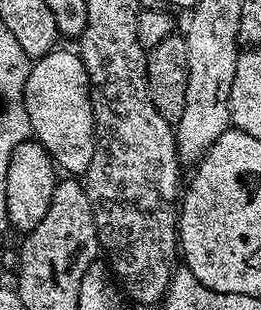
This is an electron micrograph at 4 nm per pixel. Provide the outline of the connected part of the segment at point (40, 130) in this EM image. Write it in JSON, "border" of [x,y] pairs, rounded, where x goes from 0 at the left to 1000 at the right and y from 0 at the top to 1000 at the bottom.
{"border":[[[241,152],[211,155],[176,181],[142,187],[115,219],[107,255],[96,261],[96,355],[107,361],[115,419],[169,477],[199,503],[199,516],[241,552],[268,565],[318,568],[364,497],[360,352],[345,319],[345,245],[322,216],[303,168],[261,165]]]}

